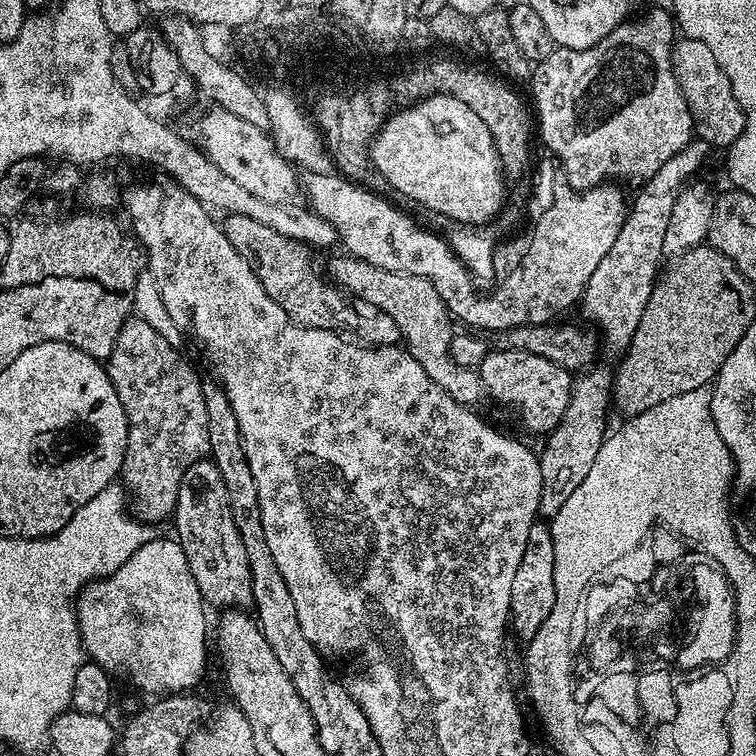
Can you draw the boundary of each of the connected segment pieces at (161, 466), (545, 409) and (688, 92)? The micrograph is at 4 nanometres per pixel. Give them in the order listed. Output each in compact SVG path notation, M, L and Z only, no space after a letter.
M129 318L118 334L116 349L108 355L106 361L108 377L114 386L114 390L118 390L118 402L122 402L122 410L126 410L126 422L128 423L128 449L120 467L120 476L126 489L127 499L130 501L132 515L137 520L142 520L145 524L153 526L159 525L159 520L164 520L167 516L169 519L175 513L178 494L180 493L180 483L186 474L186 470L190 470L190 466L194 466L194 462L205 459L210 453L210 434L206 426L206 398L204 397L202 376L199 376L176 351L178 351L177 345L166 342L166 338L162 338L162 334L158 334L158 330L154 330L154 326L150 326L145 320L139 318Z
M510 347L504 352L489 351L478 369L483 391L488 392L504 408L509 408L526 427L532 432L547 434L560 425L562 414L566 414L566 406L570 402L570 390L574 379L573 373L562 366L550 362L546 358L538 358L538 354L526 354Z
M687 38L677 39L672 45L672 73L680 87L682 98L686 98L686 106L692 115L695 135L713 149L728 149L744 132L744 111L742 106L738 106L738 98L734 98L734 90L730 90L730 78L722 74L722 66L718 66L718 61L714 58L712 51L706 47L706 42Z

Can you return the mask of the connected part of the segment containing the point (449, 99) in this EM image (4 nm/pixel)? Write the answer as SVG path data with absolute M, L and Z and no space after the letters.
M428 96L424 100L417 101L411 107L402 108L399 112L393 112L388 121L380 127L376 139L372 142L370 164L371 167L382 174L382 178L386 178L386 182L390 187L398 190L406 198L413 200L419 207L438 210L438 214L446 214L446 218L454 218L458 222L479 224L481 226L487 225L492 222L492 219L495 221L501 215L501 209L505 204L506 181L504 173L500 171L500 159L496 153L494 138L490 138L490 132L481 118L478 118L478 114L474 114L474 110L470 110L470 106L466 106L466 102L458 102L458 98L453 96Z

